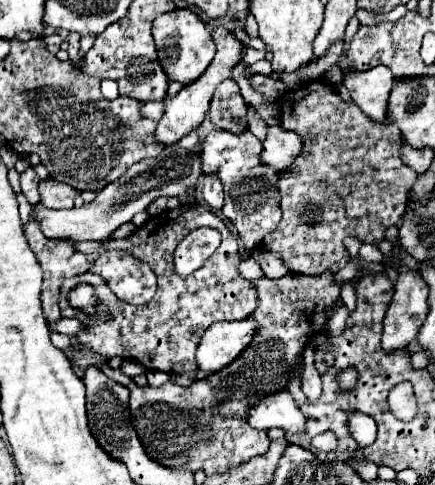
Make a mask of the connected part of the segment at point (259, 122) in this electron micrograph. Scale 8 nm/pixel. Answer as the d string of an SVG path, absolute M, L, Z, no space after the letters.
M250 108L248 112L248 126L250 126L250 132L258 138L258 140L264 140L266 138L266 122L256 114L254 108Z

